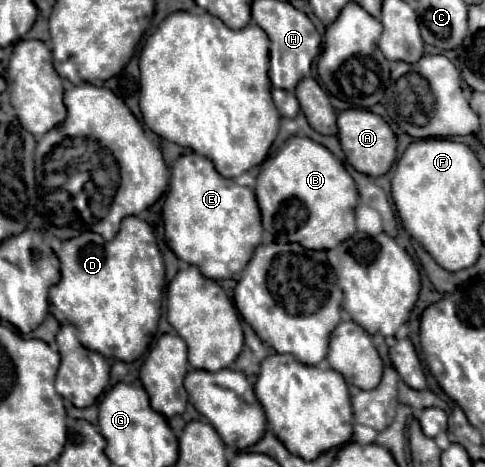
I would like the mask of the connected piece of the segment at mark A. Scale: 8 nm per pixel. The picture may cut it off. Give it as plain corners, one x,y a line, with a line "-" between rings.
344,110
338,114
338,140
346,154
348,164
352,164
358,172
368,176
382,176
390,170
396,160
396,136
392,128
370,110

